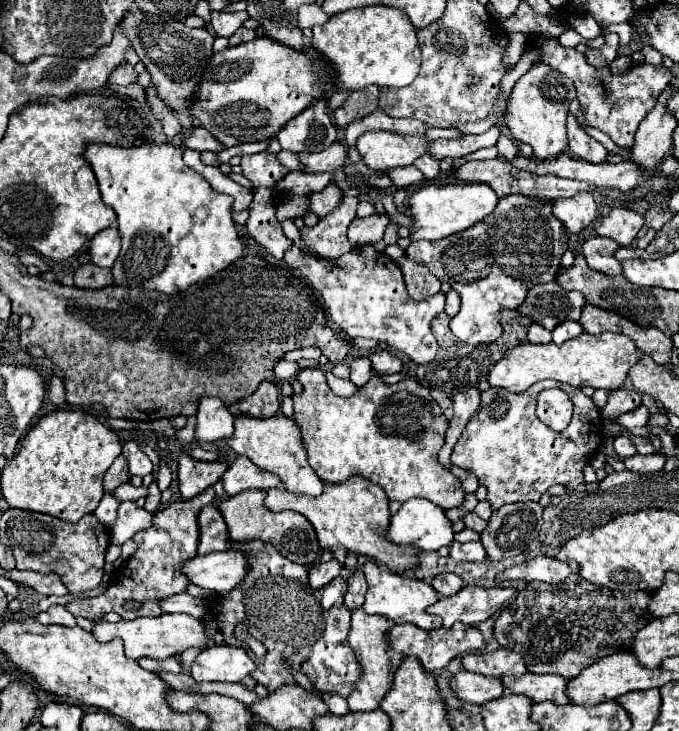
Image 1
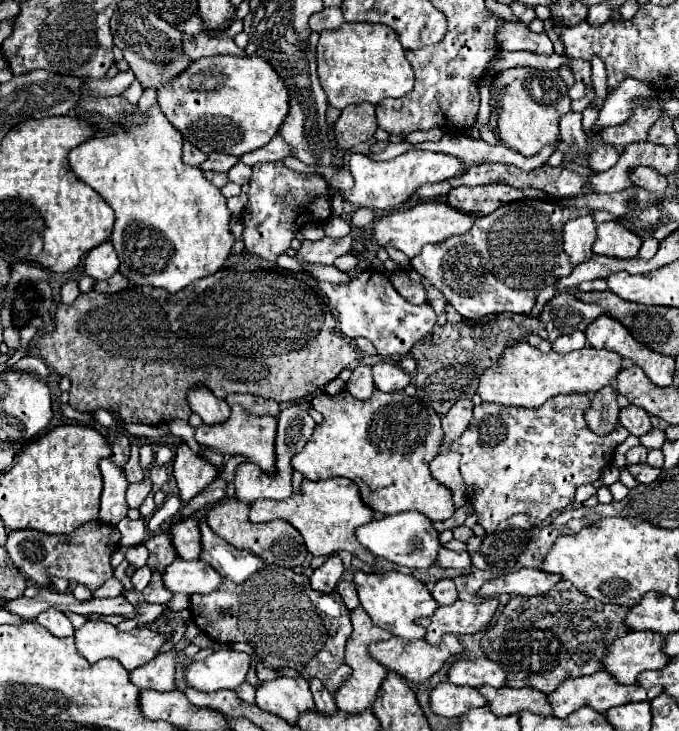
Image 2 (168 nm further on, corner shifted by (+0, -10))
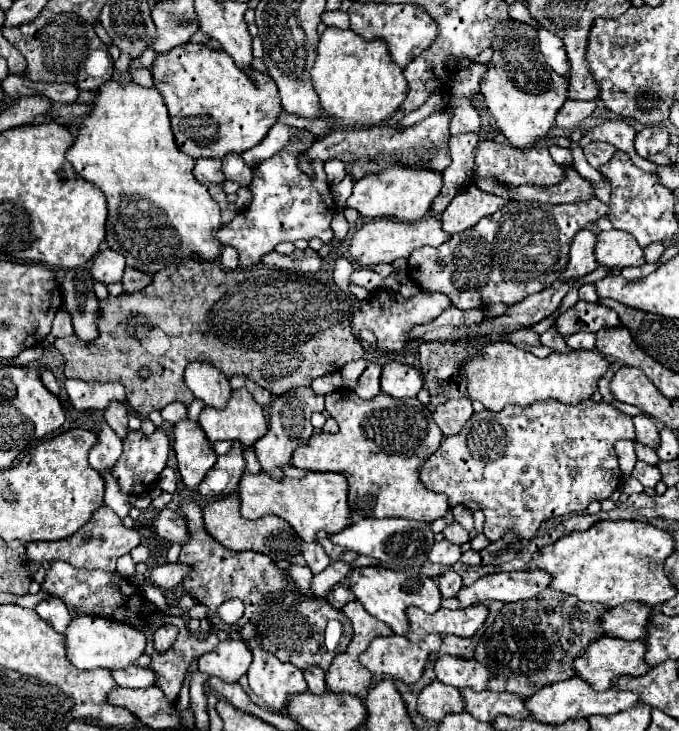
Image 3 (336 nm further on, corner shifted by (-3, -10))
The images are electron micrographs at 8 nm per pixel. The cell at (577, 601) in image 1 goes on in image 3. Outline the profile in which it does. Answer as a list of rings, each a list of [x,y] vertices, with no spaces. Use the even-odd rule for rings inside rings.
[[[545,588],[531,600],[503,604],[495,622],[483,632],[473,656],[491,668],[489,690],[503,690],[529,698],[547,684],[577,676],[573,662],[591,642],[605,634],[601,618],[607,610],[605,604],[581,602],[553,588]]]

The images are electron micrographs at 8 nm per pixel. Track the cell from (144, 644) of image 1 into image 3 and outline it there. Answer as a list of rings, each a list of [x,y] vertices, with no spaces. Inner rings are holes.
[[[89,616],[73,618],[71,628],[65,632],[67,640],[67,658],[75,664],[79,670],[93,670],[93,668],[127,668],[135,664],[135,660],[145,652],[145,634],[129,624],[107,620],[107,618],[95,618],[89,620]]]

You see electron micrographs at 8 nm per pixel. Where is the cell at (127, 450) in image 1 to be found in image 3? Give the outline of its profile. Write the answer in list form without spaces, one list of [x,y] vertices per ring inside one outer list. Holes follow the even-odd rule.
[[[163,468],[161,476],[159,476],[159,484],[161,484],[161,490],[163,492],[175,492],[177,488],[177,474],[173,468]]]

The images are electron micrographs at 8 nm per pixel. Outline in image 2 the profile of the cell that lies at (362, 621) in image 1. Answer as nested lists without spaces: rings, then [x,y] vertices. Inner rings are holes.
[[[358,606],[350,612],[350,622],[354,626],[354,632],[346,644],[346,664],[352,668],[352,676],[342,682],[342,688],[338,688],[338,692],[334,694],[334,700],[340,710],[344,710],[348,714],[358,714],[372,706],[372,702],[376,700],[376,694],[380,690],[380,684],[388,674],[386,668],[380,668],[380,664],[368,656],[368,644],[372,640],[388,640],[390,634],[386,630],[374,626],[374,622],[370,620],[368,612],[364,612],[362,606]]]

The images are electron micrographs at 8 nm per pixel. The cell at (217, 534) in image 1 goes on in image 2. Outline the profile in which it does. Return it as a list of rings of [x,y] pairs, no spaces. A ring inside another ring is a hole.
[[[194,516],[184,520],[174,520],[170,526],[170,540],[180,558],[196,560],[200,556],[198,520]]]

